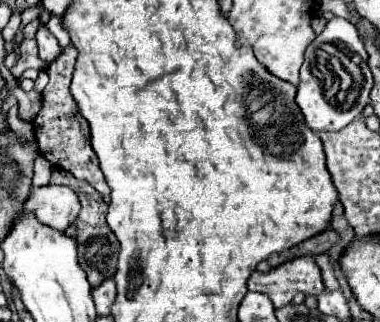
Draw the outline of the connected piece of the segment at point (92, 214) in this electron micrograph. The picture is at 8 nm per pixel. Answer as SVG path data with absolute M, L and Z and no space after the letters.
M55 167L50 178L50 184L60 184L72 187L78 197L80 197L80 215L78 219L66 229L66 235L74 235L78 239L78 259L80 265L84 267L84 271L88 273L88 281L92 287L98 287L102 281L112 279L116 267L118 267L118 239L114 235L114 231L110 231L108 223L106 223L106 211L108 211L108 203L102 199L102 195L84 179L74 179L67 171L60 167Z

